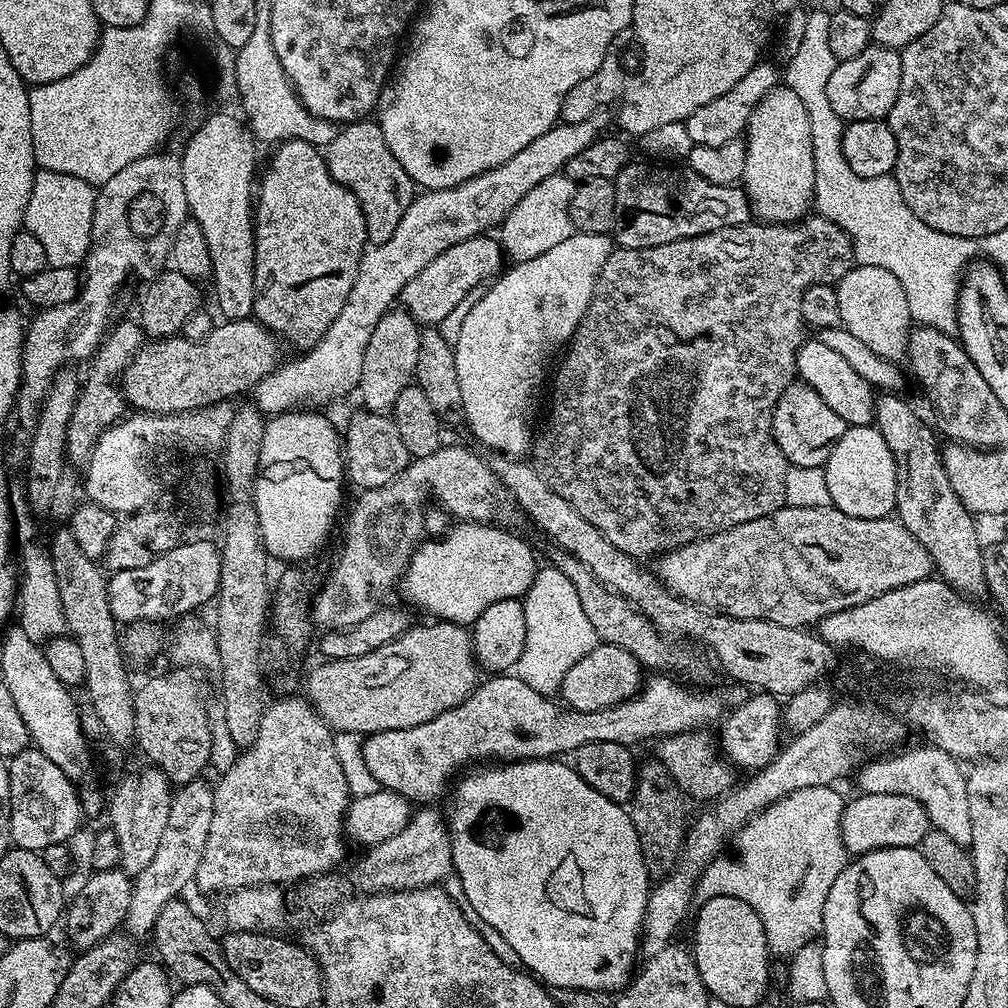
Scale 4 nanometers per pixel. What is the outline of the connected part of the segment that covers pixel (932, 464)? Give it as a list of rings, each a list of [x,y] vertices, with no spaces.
[[[880,394],[876,399],[874,427],[886,440],[890,454],[902,462],[896,470],[895,515],[900,523],[922,542],[930,554],[939,579],[969,597],[984,596],[988,583],[984,577],[985,553],[980,553],[976,541],[976,528],[972,525],[973,513],[964,507],[954,494],[944,469],[944,461],[938,453],[932,432],[920,421],[920,416],[900,394]]]

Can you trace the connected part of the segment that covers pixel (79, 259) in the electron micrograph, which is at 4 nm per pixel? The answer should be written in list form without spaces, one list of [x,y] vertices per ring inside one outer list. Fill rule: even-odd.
[[[48,169],[37,171],[24,211],[23,227],[42,244],[44,261],[49,267],[76,268],[87,259],[96,196],[95,187],[76,176]]]

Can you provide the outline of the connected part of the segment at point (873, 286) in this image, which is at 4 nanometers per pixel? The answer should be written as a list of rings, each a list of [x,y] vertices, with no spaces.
[[[861,264],[851,268],[841,280],[836,281],[834,287],[844,329],[884,360],[903,361],[908,351],[908,334],[913,319],[906,302],[906,290],[902,290],[902,282],[898,282],[890,270]]]

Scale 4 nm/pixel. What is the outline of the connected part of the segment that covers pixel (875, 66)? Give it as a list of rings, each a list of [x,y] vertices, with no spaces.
[[[869,46],[836,65],[834,74],[830,74],[830,82],[826,82],[826,98],[830,98],[830,106],[834,114],[838,114],[845,122],[854,120],[884,120],[888,111],[894,106],[894,98],[898,98],[898,86],[902,82],[902,62],[900,52],[894,48]]]

